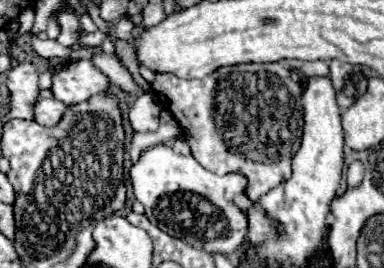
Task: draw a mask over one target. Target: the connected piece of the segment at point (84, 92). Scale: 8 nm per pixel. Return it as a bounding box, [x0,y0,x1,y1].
[50,59,110,105]

